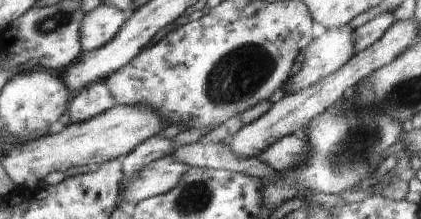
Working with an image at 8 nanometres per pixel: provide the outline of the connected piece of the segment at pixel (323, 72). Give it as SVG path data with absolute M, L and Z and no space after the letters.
M315 21L312 25L312 40L301 51L305 55L303 65L285 83L287 94L294 94L329 77L355 53L353 30L348 25L338 30L327 30Z

